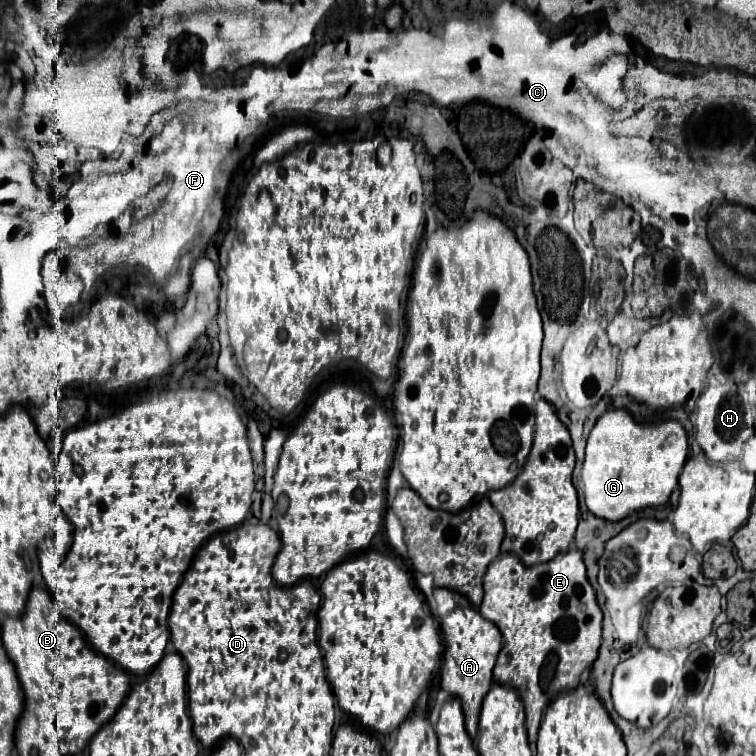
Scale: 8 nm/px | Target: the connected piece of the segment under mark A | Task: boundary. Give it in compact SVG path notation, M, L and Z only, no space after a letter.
M435 589L435 605L445 643L441 689L447 691L449 697L457 697L461 701L465 713L465 729L471 739L475 739L481 703L493 685L493 667L501 649L501 633L497 625L483 619L481 613L459 593L453 593L449 589Z

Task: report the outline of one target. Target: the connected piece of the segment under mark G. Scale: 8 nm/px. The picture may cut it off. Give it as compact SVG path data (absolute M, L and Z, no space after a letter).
M623 409L603 413L587 439L581 471L589 513L605 521L623 521L647 507L667 505L687 455L687 433L677 421L639 425Z

